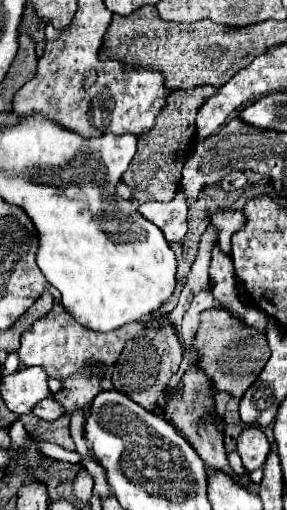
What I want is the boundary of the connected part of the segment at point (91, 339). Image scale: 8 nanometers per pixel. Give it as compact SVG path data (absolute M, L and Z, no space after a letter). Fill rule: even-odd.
M55 304L49 314L39 318L39 322L35 322L21 336L21 348L17 350L17 354L23 366L43 366L49 378L65 380L65 378L71 378L71 374L79 374L87 370L87 366L91 374L97 374L99 368L109 370L119 360L119 354L123 352L123 346L129 338L135 338L137 334L141 334L143 330L147 330L147 326L155 326L155 322L159 322L159 316L151 318L149 322L131 322L121 326L119 330L101 334L101 332L91 332L83 328L81 324L75 322L75 318L71 318L71 314L67 314L67 310L63 310L61 304Z

